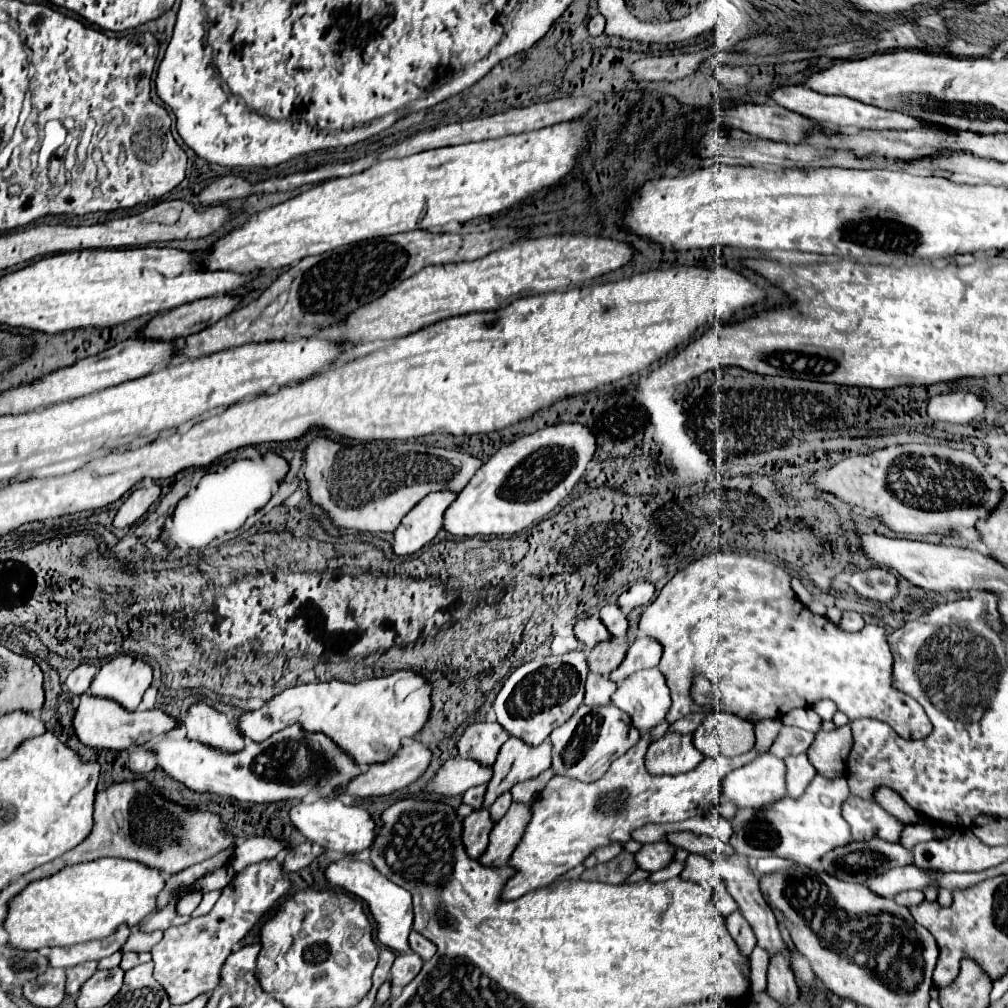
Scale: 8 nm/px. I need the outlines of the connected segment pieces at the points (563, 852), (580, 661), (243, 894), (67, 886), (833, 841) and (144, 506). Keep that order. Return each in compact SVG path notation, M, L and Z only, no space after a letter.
M650 733L642 735L642 739L628 753L618 757L604 777L594 783L582 783L560 775L550 779L540 795L530 803L532 817L528 821L528 829L510 857L514 875L506 881L500 899L512 901L534 889L548 887L556 877L580 865L594 849L608 845L610 841L624 843L630 839L634 829L646 823L678 823L694 817L698 811L698 799L706 795L706 789L716 785L732 769L738 769L760 757L756 749L732 759L720 755L718 761L714 761L706 757L688 773L652 777L644 769L644 753L648 745Z
M582 651L566 655L540 657L514 669L504 681L494 699L494 713L498 723L514 737L528 745L540 745L556 727L566 723L584 699L584 681L588 675L586 657Z
M278 859L250 865L234 875L234 879L222 889L220 899L210 913L190 919L186 925L170 927L164 931L164 939L152 947L154 977L168 993L172 1005L182 1005L198 997L200 993L212 993L220 981L220 967L234 947L248 935L256 921L266 915L286 893L290 881L282 871Z
M104 857L90 863L64 867L56 875L28 883L12 901L2 923L8 933L8 945L24 951L42 951L46 947L68 947L90 939L102 939L114 933L122 923L136 927L156 907L156 895L164 887L160 871L138 861Z
M816 775L812 783L808 785L806 793L798 799L784 797L776 801L774 805L766 809L756 809L756 811L740 811L732 819L732 837L730 845L736 853L746 855L746 857L782 857L790 859L794 863L802 865L814 865L814 861L820 861L824 853L830 853L830 849L844 847L850 837L850 827L844 823L840 815L842 801L850 795L846 779L826 779Z
M158 485L136 489L118 509L118 513L114 517L114 525L118 529L132 527L134 523L138 523L140 517L144 517L148 513L150 505L154 505L160 499L160 495L162 495L162 489Z

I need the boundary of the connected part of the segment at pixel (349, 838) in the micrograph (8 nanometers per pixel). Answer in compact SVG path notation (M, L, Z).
M318 799L316 803L300 803L290 811L290 819L308 841L346 855L370 849L372 841L376 839L374 821L370 819L368 811L362 807L348 807L340 799Z

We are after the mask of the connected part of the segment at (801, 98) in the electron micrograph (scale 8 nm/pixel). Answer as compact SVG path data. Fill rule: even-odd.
M782 87L782 89L776 89L772 93L772 99L790 109L790 111L796 111L820 125L826 125L826 127L838 127L838 129L916 129L918 125L924 125L928 127L930 121L920 121L916 117L908 117L904 113L896 113L896 111L884 111L884 109L876 109L872 105L864 105L862 101L856 101L856 99L848 99L848 97L840 97L840 95L822 95L822 93L816 93L808 87Z

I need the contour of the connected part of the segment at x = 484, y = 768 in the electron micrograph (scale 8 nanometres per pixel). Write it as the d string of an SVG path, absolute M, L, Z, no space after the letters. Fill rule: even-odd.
M452 757L444 761L444 765L434 773L434 777L426 783L424 791L444 797L462 795L470 787L484 785L492 779L492 765L480 765L478 761Z

